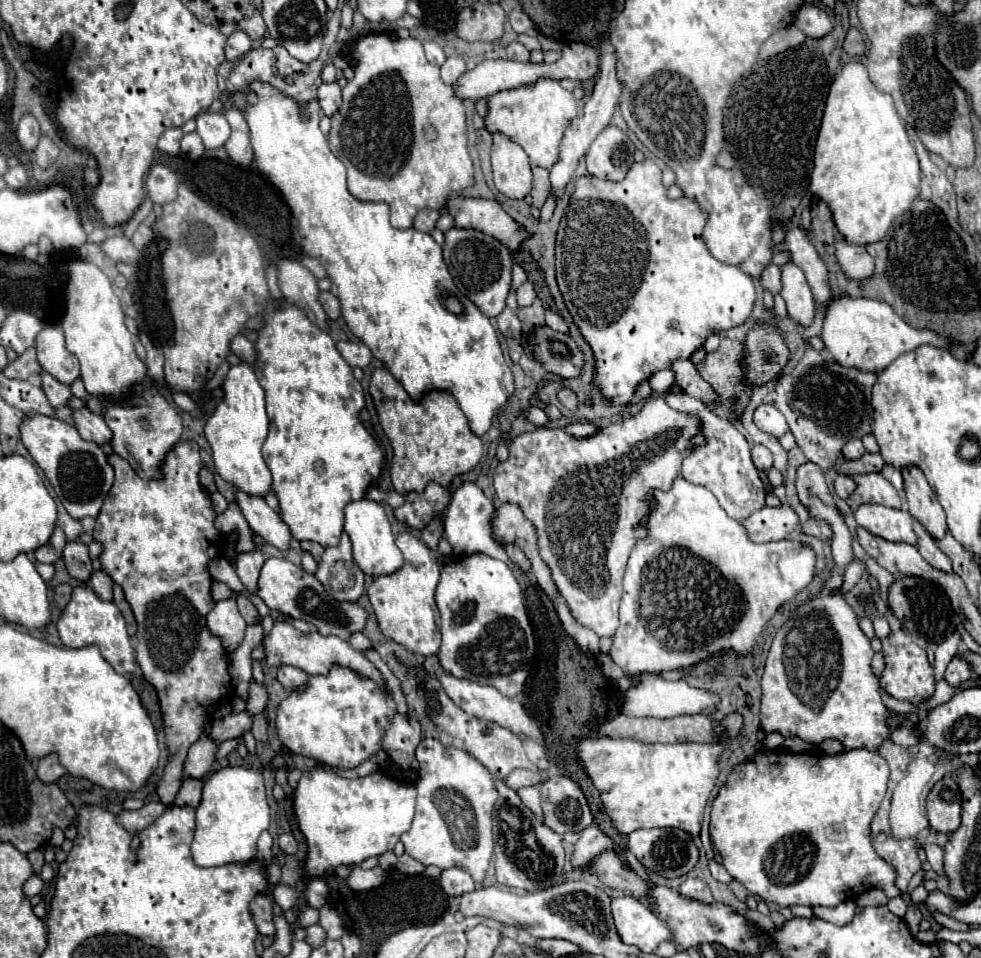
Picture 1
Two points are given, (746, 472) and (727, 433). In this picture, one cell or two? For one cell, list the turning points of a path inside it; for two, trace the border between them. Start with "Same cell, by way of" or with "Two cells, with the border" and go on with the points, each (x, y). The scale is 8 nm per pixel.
Same cell, by way of (744, 451)

